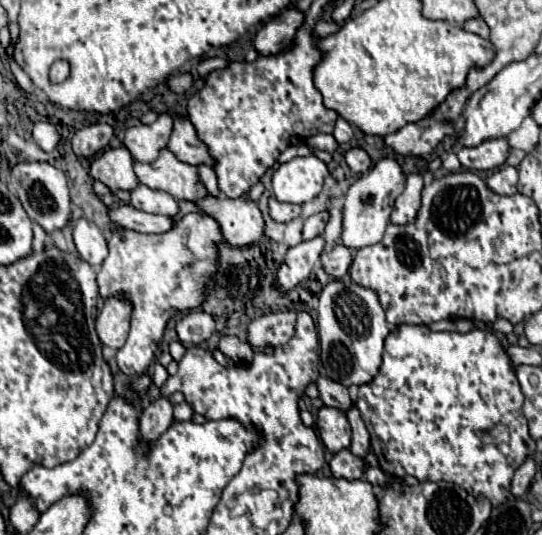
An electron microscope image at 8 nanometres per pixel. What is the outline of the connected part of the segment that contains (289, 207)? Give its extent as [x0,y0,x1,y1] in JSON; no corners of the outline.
[269,198,301,222]

